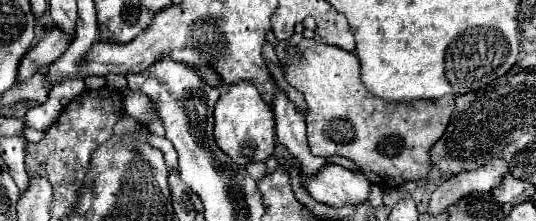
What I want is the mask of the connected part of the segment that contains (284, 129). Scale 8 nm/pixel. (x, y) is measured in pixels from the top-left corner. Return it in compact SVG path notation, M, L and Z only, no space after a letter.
M281 88L275 90L273 108L277 120L277 140L285 148L289 148L289 152L293 154L293 158L301 168L301 174L309 176L311 172L323 168L326 158L313 156L309 152L307 136L305 136L305 116L299 112L299 108L289 100L289 96Z

